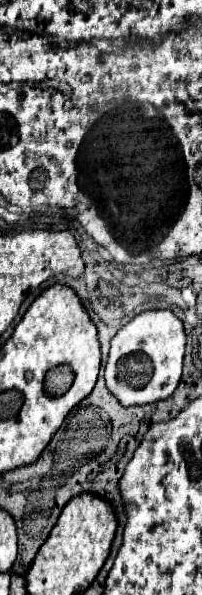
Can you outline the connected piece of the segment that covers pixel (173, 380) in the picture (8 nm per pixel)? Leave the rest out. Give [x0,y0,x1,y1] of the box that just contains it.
[105,311,185,405]

